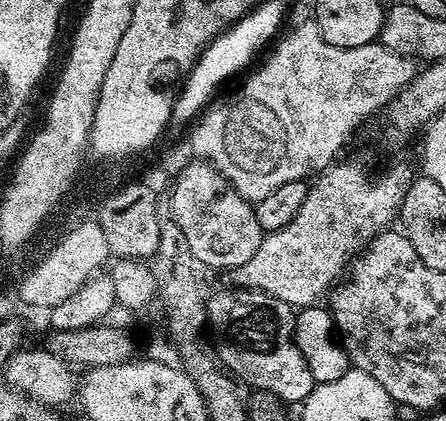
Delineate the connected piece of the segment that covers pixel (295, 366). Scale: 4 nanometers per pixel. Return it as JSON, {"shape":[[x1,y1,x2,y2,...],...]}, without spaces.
{"shape":[[246,287,228,290,214,295,212,292,207,299,209,325,222,363,250,388,275,393,287,405,304,403,315,384,293,336,297,311,287,301,266,291,249,291]]}

